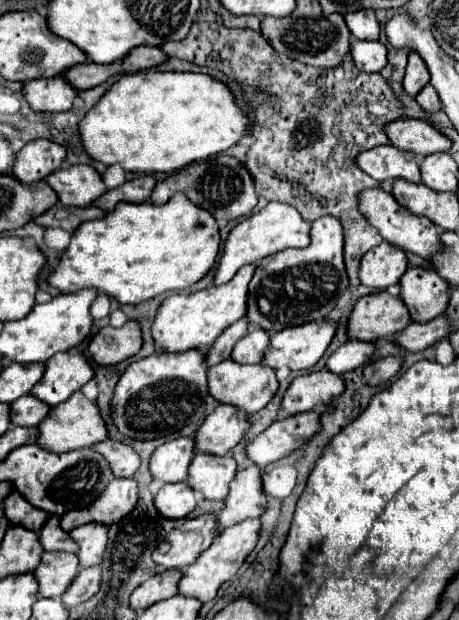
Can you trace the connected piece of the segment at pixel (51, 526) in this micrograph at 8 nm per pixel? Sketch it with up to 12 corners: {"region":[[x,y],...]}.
{"region":[[51,515],[39,533],[45,551],[77,553],[79,545]]}

